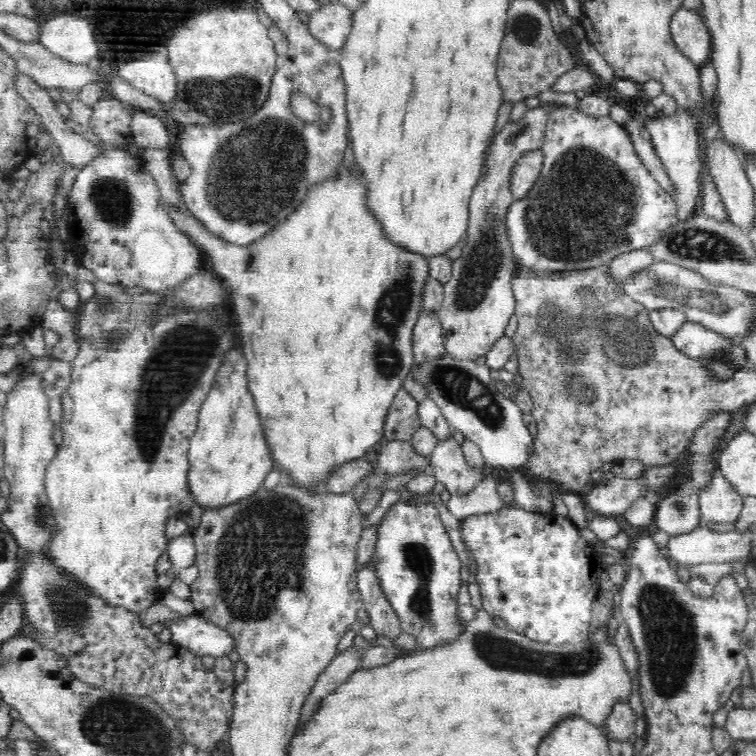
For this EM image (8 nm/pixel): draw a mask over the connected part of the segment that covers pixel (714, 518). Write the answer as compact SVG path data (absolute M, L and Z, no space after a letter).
M718 468L708 490L700 496L700 513L704 521L728 526L739 520L742 510L744 497L736 493Z

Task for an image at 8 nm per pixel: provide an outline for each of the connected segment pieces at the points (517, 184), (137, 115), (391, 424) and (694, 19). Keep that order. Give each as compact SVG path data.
M540 149L524 153L511 170L511 191L515 200L528 194L538 180L543 167L543 154Z
M134 109L131 119L133 145L142 149L167 149L172 133L162 119L139 109Z
M400 389L395 394L385 419L384 440L410 441L421 427L417 400L406 389Z
M681 6L670 21L670 33L675 46L686 58L698 66L711 62L712 35L698 11Z

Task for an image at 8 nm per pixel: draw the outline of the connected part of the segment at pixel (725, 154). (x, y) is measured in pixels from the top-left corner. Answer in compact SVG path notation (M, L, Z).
M712 138L708 147L707 160L717 192L720 193L721 201L725 204L725 212L729 214L729 220L736 226L750 228L755 221L755 198L741 157L727 141Z

